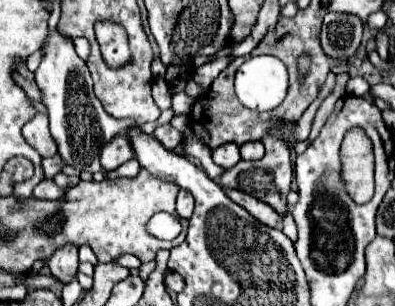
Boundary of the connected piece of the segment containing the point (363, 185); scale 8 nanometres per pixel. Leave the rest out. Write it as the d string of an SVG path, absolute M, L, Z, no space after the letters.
M360 128L344 136L340 148L340 178L344 190L356 204L370 202L374 196L374 153L370 139Z

